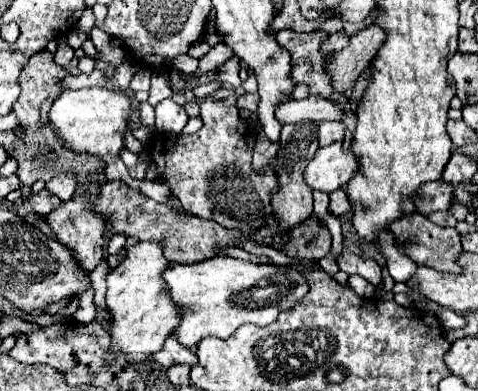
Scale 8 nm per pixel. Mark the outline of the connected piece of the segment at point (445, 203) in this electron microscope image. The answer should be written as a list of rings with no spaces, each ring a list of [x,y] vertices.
[[[437,179],[425,183],[417,195],[415,195],[415,205],[417,211],[423,215],[431,215],[433,211],[447,211],[453,203],[453,185],[447,185],[447,181]]]

